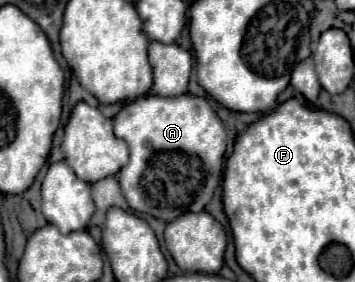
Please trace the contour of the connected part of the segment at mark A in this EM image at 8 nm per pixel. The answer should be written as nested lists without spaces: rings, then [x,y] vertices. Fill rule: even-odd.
[[[147,94],[133,102],[127,102],[121,112],[113,118],[113,124],[115,136],[123,138],[129,146],[129,162],[121,168],[117,180],[133,210],[171,222],[181,214],[201,212],[205,208],[205,204],[211,200],[215,188],[221,182],[227,140],[223,122],[205,98],[191,94],[183,94],[181,98],[157,98],[155,94]]]

